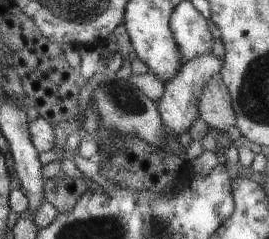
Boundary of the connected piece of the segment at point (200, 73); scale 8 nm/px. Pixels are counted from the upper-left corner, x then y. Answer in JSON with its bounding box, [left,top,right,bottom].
[156,53,221,137]

